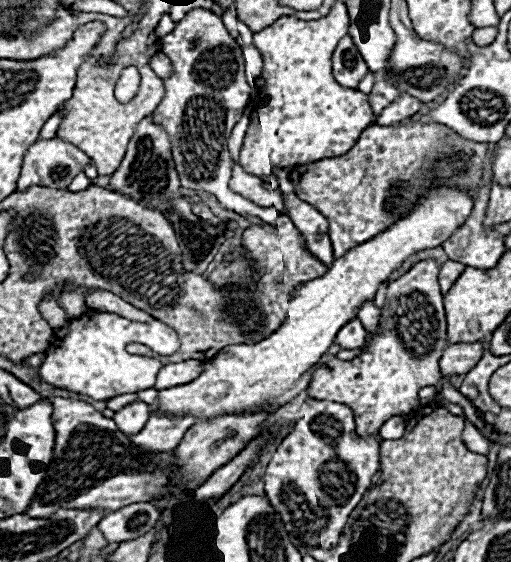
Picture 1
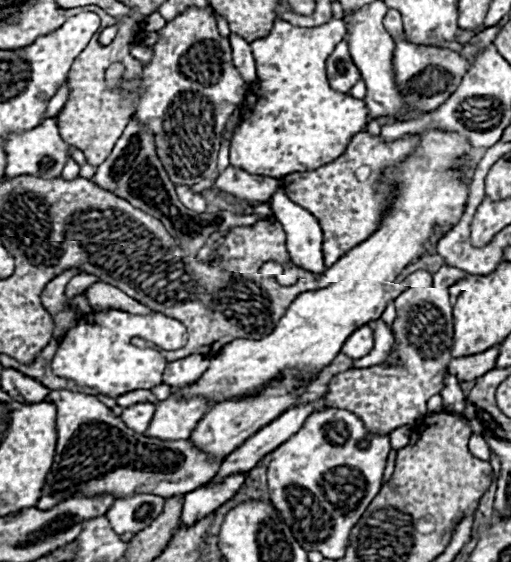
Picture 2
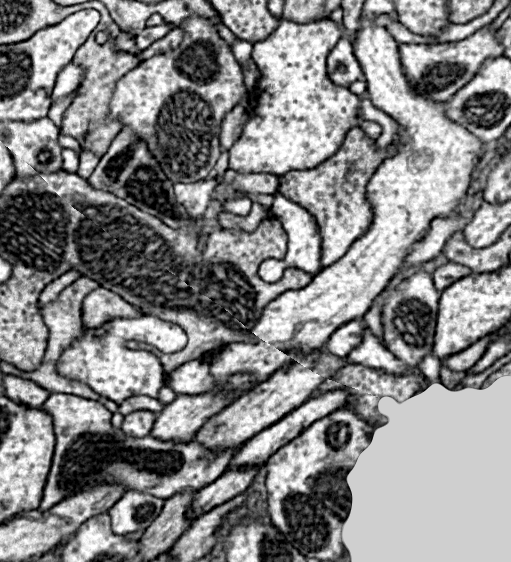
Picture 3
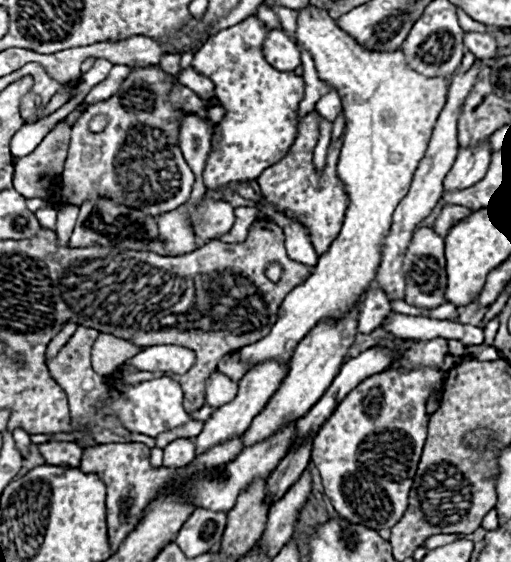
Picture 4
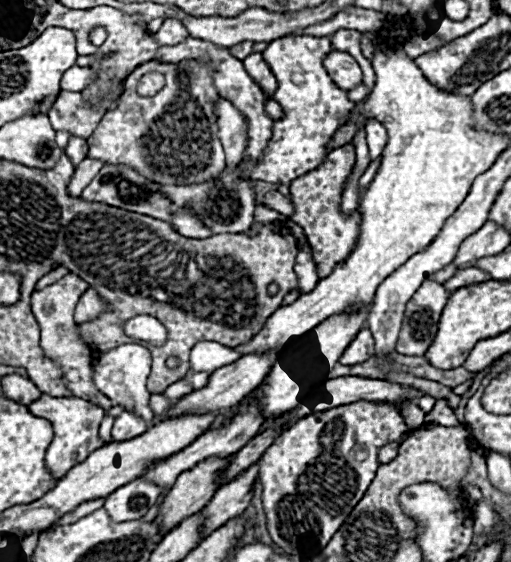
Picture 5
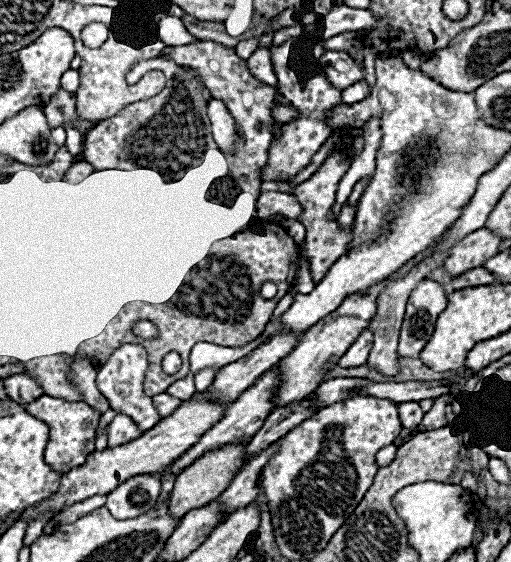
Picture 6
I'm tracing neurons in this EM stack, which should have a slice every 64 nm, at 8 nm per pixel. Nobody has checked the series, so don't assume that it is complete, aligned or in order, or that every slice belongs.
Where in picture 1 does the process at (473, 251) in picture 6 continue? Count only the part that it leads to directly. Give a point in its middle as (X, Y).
(506, 204)

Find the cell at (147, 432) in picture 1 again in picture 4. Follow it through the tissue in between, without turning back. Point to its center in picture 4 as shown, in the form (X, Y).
(228, 421)

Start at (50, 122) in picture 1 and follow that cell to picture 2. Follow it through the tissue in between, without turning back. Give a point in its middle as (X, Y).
(57, 103)

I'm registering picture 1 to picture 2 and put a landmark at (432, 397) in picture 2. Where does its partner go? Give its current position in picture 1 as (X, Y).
(423, 389)

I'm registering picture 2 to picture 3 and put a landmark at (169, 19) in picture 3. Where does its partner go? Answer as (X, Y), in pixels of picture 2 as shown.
(168, 22)

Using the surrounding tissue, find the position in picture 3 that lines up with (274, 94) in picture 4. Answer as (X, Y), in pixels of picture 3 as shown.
(321, 104)

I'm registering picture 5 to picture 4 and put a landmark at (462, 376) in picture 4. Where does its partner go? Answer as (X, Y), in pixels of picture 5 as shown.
(425, 433)

